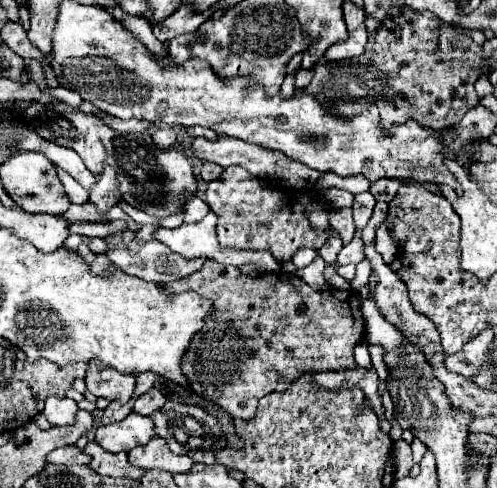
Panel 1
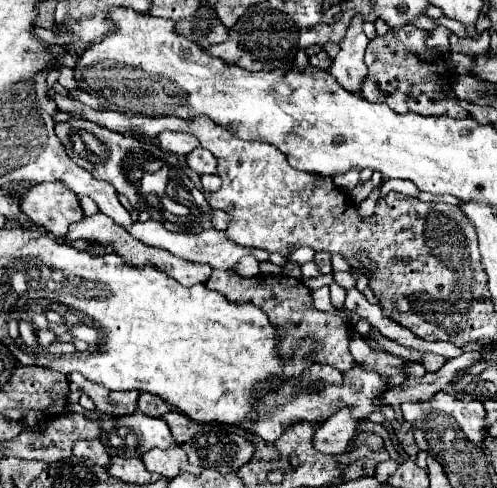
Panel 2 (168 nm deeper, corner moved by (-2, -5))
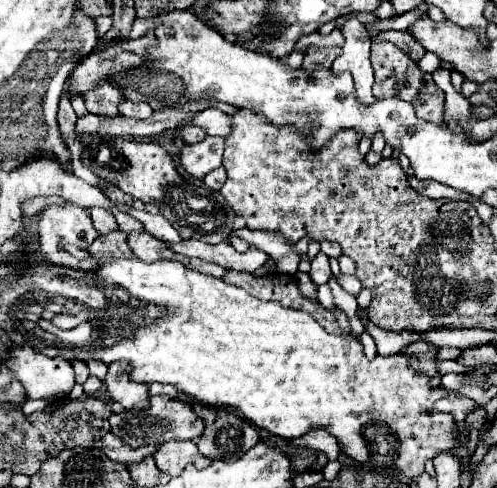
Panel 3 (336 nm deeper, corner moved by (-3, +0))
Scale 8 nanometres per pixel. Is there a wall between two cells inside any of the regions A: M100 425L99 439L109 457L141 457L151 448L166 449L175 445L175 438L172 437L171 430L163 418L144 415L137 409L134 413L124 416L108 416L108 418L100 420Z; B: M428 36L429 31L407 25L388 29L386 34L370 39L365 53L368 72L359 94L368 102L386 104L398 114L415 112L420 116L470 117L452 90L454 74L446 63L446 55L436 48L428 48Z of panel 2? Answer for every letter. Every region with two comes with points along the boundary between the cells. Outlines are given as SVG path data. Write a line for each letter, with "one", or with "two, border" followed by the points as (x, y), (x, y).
A: one
B: one

